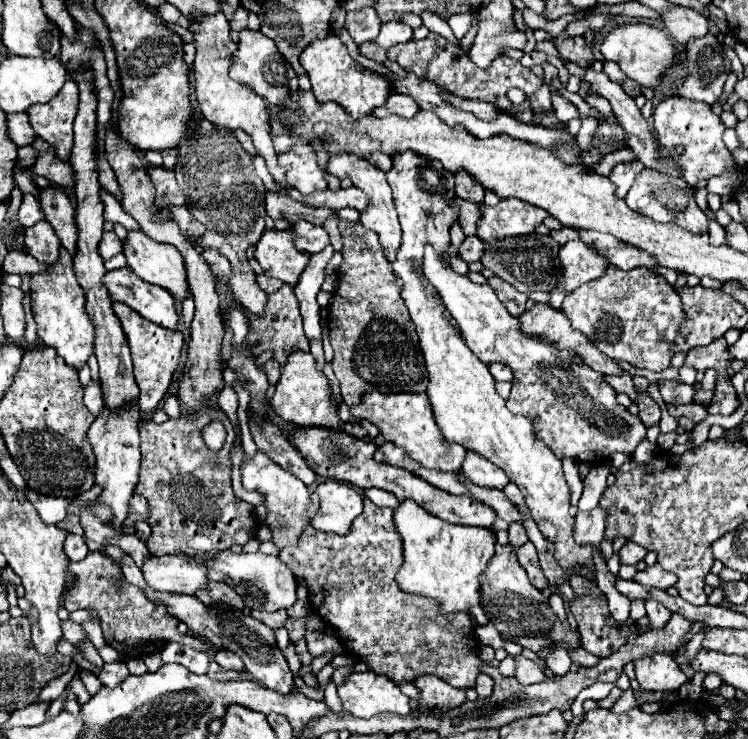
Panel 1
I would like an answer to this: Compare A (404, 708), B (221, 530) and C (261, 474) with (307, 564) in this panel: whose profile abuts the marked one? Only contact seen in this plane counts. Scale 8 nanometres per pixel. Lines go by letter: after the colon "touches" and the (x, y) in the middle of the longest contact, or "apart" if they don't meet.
A: touches (384, 675)
B: apart
C: touches (298, 540)

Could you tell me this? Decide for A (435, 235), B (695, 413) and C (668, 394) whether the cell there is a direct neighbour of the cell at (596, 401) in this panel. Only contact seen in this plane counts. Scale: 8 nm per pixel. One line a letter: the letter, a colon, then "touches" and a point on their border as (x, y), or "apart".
A: touches (426, 276)
B: apart
C: apart

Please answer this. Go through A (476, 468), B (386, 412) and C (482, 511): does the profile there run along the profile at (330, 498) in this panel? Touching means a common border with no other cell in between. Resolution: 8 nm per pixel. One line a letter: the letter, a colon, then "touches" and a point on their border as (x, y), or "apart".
A: apart
B: apart
C: touches (346, 482)

